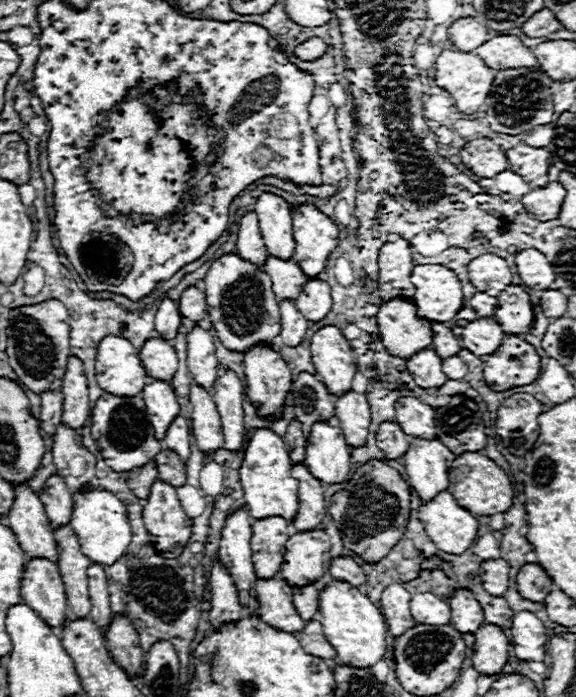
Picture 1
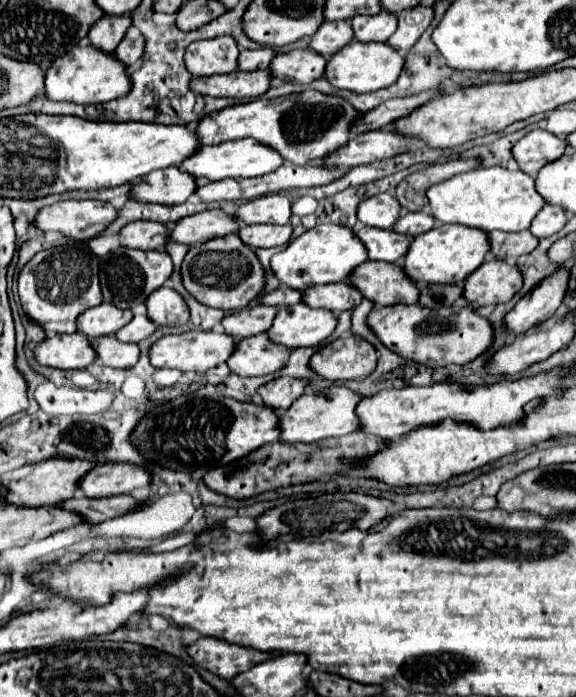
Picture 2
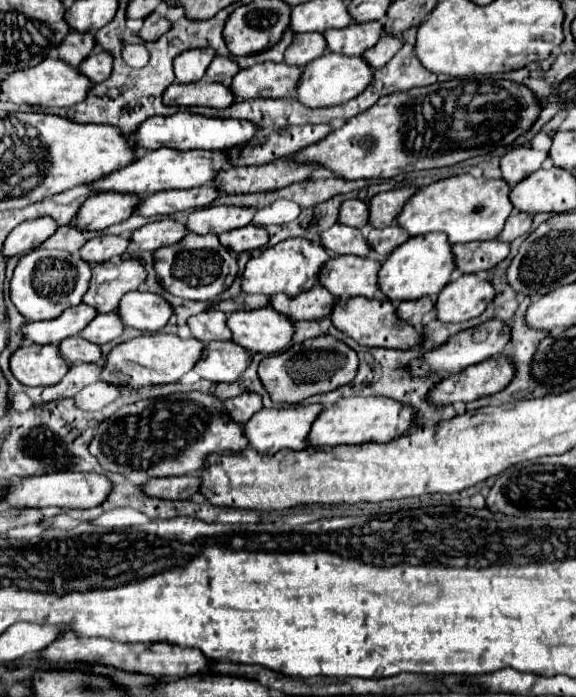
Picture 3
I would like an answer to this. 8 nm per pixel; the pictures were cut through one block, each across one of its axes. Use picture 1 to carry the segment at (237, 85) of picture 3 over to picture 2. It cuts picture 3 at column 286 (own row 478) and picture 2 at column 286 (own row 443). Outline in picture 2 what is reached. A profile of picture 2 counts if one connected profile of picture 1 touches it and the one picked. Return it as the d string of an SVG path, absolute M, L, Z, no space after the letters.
M310 48L276 54L276 58L270 64L270 72L274 78L294 84L310 84L312 80L322 78L324 70L326 58Z

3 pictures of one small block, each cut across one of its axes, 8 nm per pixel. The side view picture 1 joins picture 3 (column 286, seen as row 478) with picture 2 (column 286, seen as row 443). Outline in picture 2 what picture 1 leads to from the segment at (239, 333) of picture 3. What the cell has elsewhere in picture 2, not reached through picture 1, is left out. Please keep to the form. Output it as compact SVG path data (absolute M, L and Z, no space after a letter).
M294 304L280 308L274 324L268 330L270 340L286 348L320 346L336 328L338 316L324 308L310 308L308 304Z

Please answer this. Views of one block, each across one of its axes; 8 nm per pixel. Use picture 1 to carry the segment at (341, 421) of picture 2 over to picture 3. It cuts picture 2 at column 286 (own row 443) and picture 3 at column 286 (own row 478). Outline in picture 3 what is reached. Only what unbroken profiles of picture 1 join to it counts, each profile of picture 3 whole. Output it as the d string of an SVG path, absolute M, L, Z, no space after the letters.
M310 404L310 406L288 406L288 408L262 408L258 410L242 428L244 436L248 438L248 444L258 450L260 454L276 454L284 448L298 448L302 450L306 446L306 432L310 432L310 424L314 422L314 416L322 410L320 404Z

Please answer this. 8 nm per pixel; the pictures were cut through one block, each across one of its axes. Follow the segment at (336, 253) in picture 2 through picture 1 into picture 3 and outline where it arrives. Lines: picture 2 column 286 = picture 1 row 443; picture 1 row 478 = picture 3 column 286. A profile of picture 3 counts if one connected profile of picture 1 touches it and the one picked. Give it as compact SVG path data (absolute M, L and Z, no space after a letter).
M290 238L276 246L264 248L260 256L252 256L242 272L242 292L246 294L286 294L286 296L298 296L306 288L312 288L316 284L318 268L328 260L328 254L324 248L316 242L310 242L306 238Z

